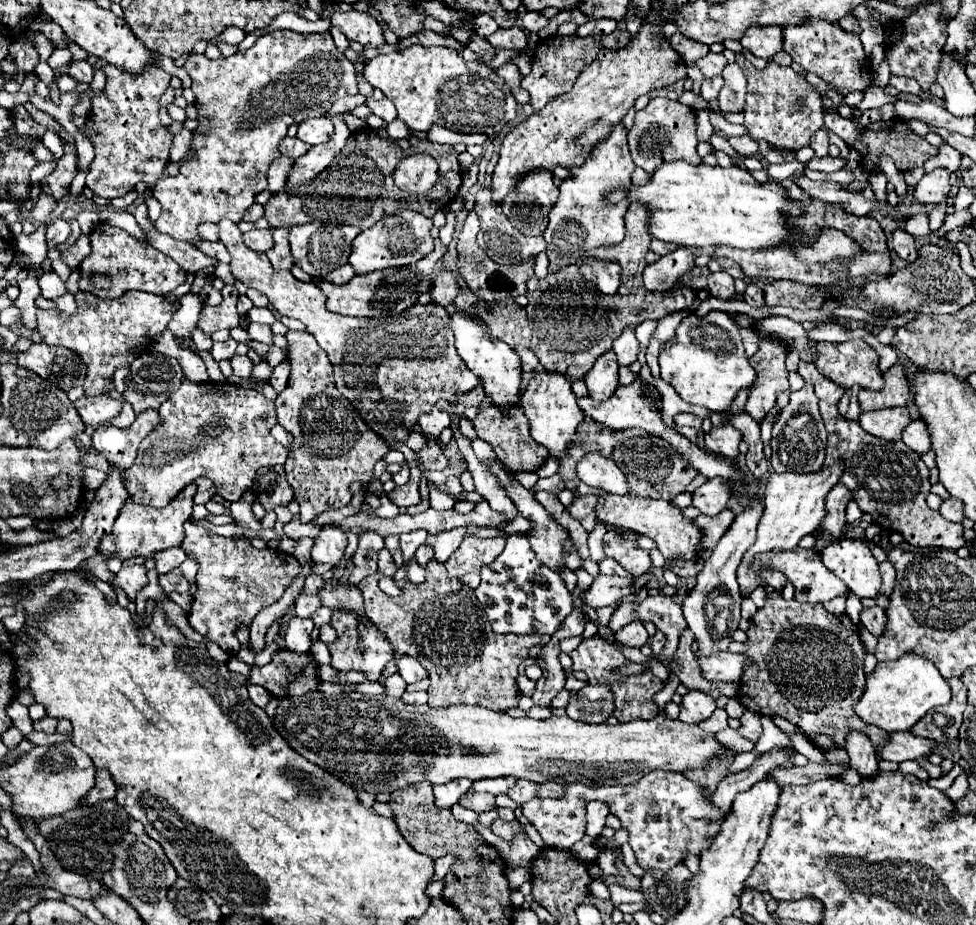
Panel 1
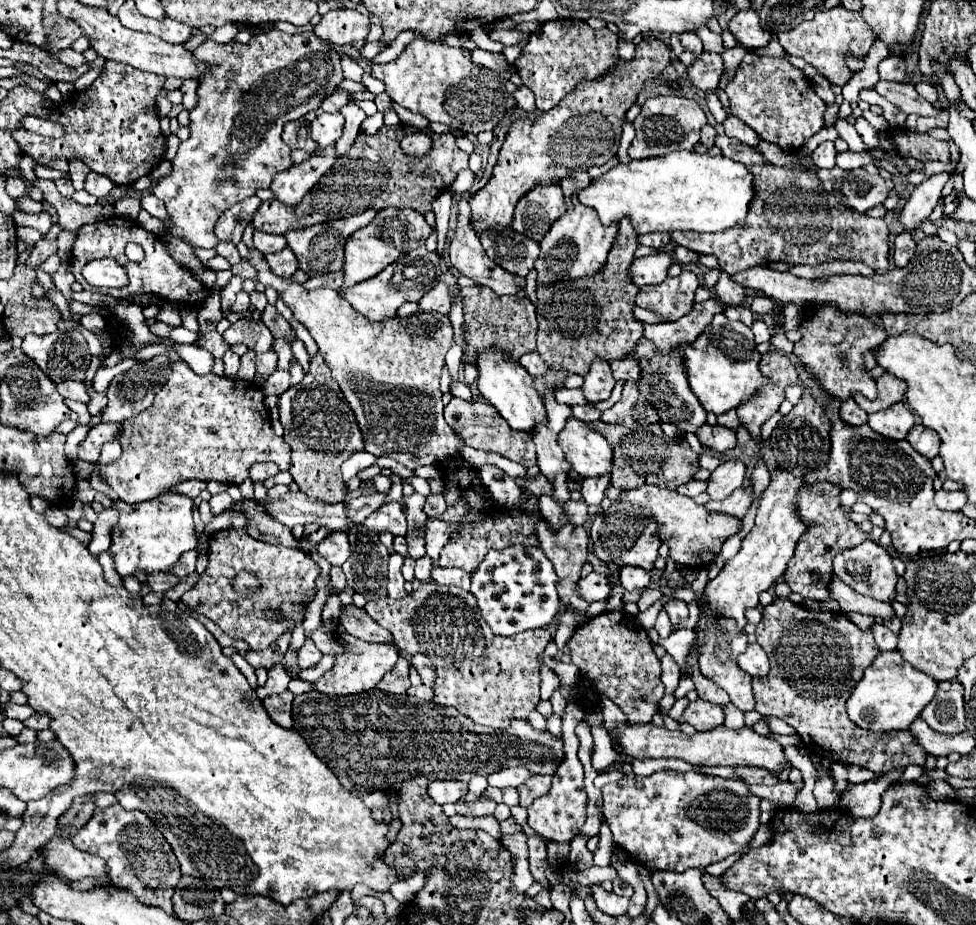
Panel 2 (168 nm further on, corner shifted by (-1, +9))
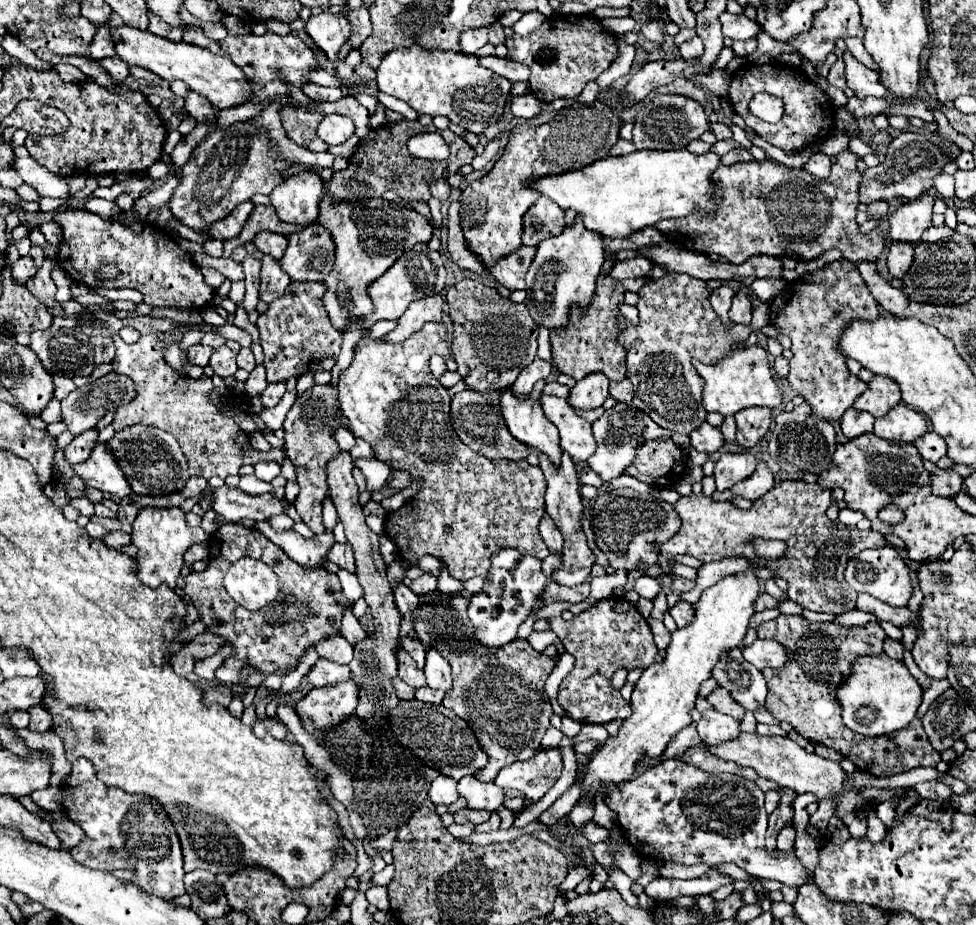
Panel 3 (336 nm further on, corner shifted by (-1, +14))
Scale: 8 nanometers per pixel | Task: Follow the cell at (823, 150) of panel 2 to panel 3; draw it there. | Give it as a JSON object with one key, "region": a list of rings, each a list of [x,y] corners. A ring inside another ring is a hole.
{"region":[[[813,152],[813,156],[805,164],[805,170],[809,174],[813,174],[815,178],[827,178],[829,170],[831,170],[831,160],[825,152]]]}

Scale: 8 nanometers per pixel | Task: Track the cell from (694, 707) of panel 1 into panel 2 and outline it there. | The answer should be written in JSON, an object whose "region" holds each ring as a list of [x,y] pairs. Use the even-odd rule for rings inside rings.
{"region":[[[693,701],[683,713],[683,719],[693,725],[697,731],[711,731],[719,725],[723,725],[723,709],[719,705],[711,705],[709,701]]]}

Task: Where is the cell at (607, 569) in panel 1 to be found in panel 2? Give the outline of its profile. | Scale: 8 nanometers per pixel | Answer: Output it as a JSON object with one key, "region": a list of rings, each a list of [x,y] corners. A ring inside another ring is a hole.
{"region":[[[623,567],[621,569],[621,585],[625,591],[641,591],[649,587],[649,573],[635,567]]]}

